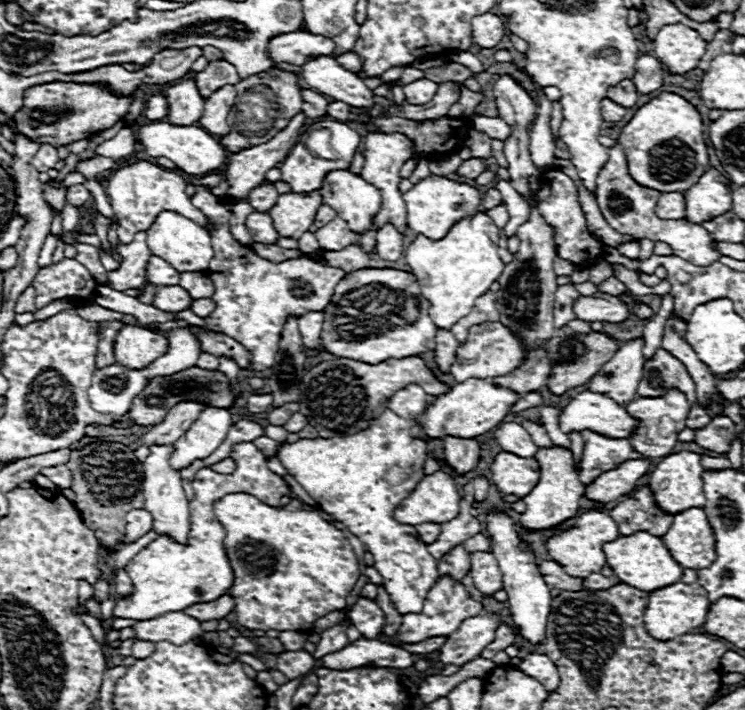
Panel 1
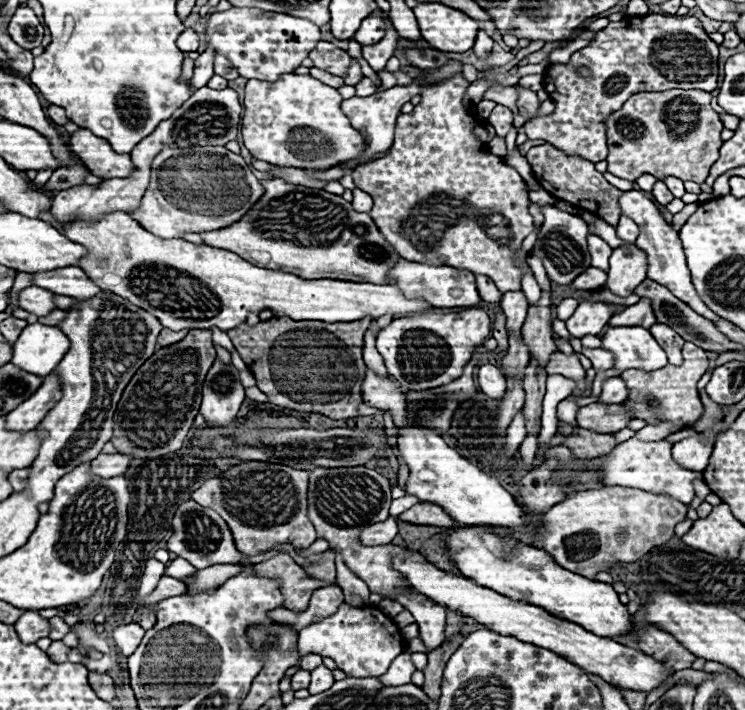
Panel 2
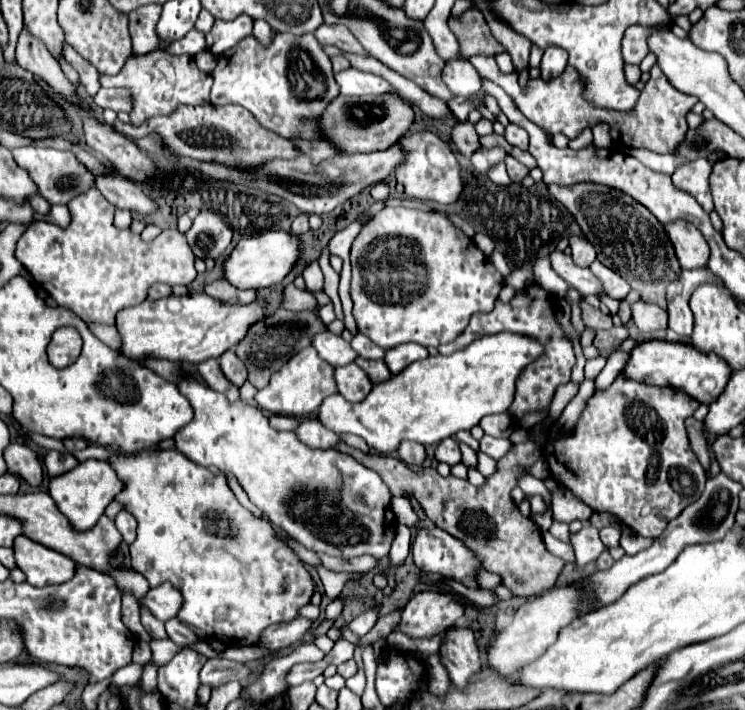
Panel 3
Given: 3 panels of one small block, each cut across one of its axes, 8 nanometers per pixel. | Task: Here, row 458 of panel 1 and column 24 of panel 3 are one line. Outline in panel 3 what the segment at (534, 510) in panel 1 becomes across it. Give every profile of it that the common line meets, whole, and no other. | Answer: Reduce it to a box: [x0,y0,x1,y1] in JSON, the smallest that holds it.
[14,536,74,586]

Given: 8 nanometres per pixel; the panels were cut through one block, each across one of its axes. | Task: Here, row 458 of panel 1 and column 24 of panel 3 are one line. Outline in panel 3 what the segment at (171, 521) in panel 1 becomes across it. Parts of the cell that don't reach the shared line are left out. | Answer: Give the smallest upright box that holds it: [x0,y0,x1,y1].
[12,146,94,204]

